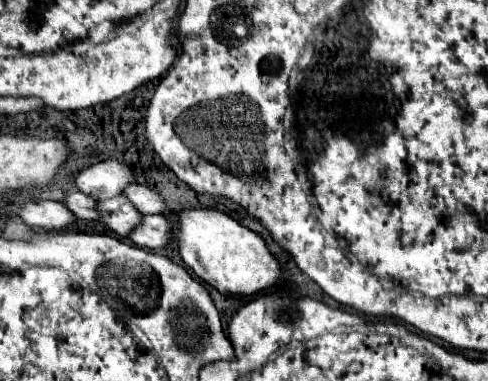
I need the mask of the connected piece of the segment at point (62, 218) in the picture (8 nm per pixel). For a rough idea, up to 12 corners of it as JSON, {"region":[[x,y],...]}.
{"region":[[27,201],[19,217],[43,231],[63,231],[77,219],[59,201]]}

